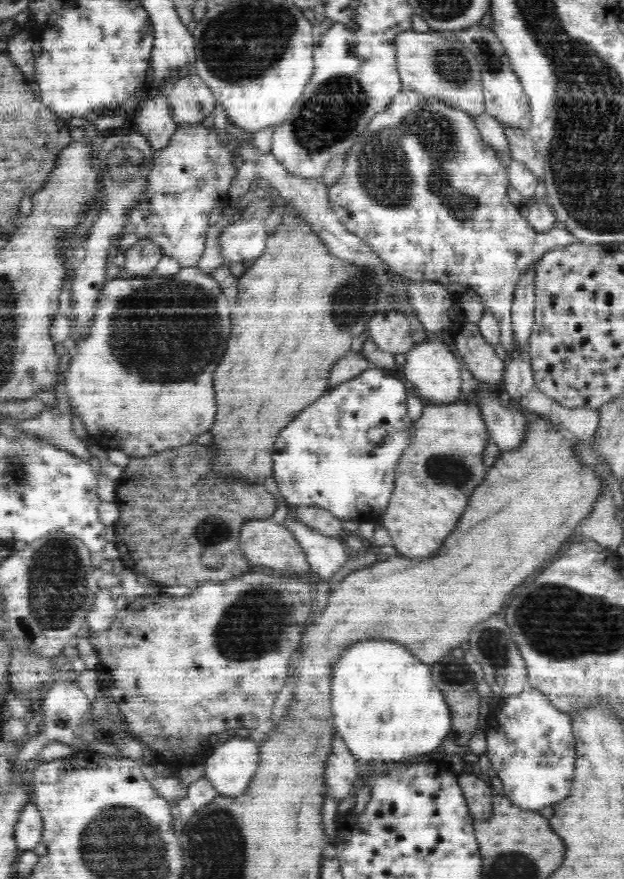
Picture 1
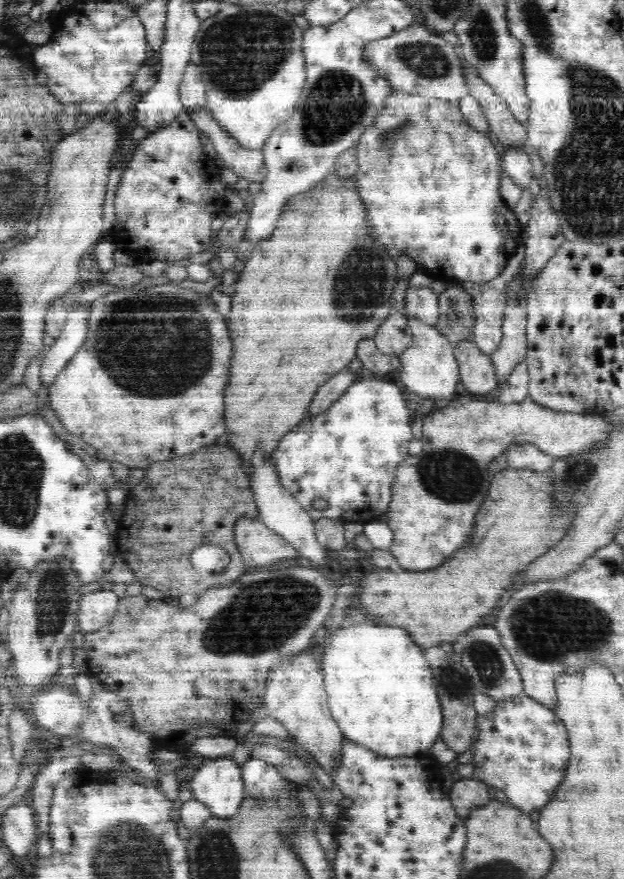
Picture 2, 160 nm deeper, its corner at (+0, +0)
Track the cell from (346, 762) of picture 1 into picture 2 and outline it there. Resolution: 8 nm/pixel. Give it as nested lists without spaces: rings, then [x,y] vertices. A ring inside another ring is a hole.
[[[312,647],[305,649],[286,664],[273,669],[270,681],[266,684],[267,714],[286,726],[292,740],[298,742],[300,747],[304,746],[322,766],[322,770],[338,772],[344,756],[342,748],[345,737],[330,712],[323,674],[318,669],[316,656],[311,649]]]

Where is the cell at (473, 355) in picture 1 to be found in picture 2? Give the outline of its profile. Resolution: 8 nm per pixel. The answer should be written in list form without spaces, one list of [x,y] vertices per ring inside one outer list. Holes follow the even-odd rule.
[[[463,339],[454,346],[460,374],[461,390],[477,396],[494,394],[498,387],[496,367],[489,355],[484,355],[473,341]]]

